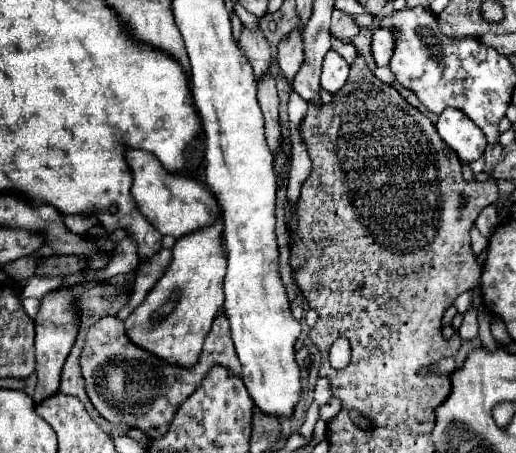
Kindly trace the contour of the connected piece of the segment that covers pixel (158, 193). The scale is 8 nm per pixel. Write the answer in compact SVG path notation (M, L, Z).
M126 150L126 160L134 174L132 196L138 208L142 210L142 214L148 216L148 220L154 224L154 228L160 234L182 238L190 232L212 226L218 220L220 208L214 200L214 194L206 188L204 182L166 172L162 164L158 164L158 158L154 158L154 154L144 152L144 150Z

